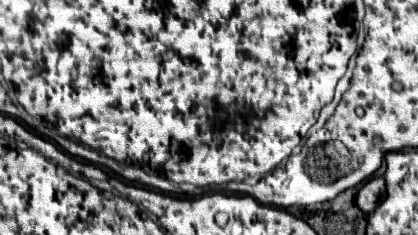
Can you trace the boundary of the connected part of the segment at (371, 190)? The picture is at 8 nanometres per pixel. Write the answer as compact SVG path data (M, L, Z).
M379 176L379 178L371 178L371 180L365 182L363 188L359 190L359 194L357 194L357 198L355 198L355 204L357 204L363 212L371 214L371 212L377 208L377 204L383 200L383 196L385 196L385 180L383 180L381 176Z

